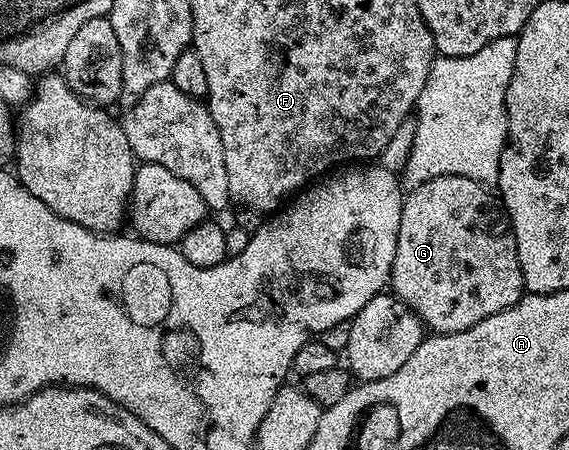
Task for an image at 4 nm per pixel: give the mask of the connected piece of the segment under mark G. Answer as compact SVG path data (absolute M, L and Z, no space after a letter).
M442 175L412 186L401 209L401 229L397 233L397 253L389 280L396 299L407 306L428 332L448 335L469 329L493 313L501 313L525 294L521 265L517 261L511 220L490 186L460 175Z

